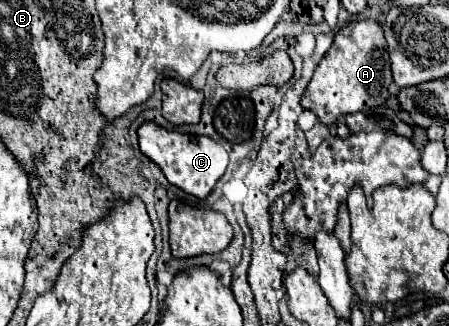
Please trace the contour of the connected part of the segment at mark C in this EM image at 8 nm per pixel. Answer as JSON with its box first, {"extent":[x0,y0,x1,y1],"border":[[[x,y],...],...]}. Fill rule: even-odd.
{"extent":[138,122,228,198],"border":[[[144,122],[138,128],[138,138],[140,138],[140,150],[154,164],[160,166],[166,180],[198,198],[206,198],[212,192],[216,180],[224,174],[224,170],[228,166],[228,152],[216,140],[212,140],[208,136],[168,132],[154,122]]]}

